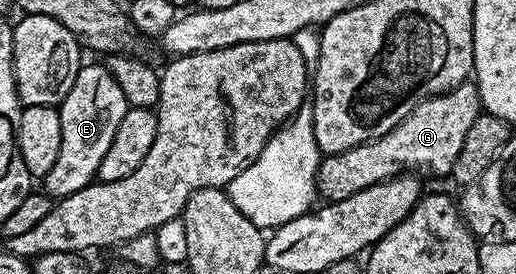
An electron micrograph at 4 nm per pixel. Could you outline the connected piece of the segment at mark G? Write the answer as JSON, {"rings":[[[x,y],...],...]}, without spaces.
{"rings":[[[465,82],[440,96],[430,96],[414,110],[394,130],[390,130],[382,138],[371,140],[368,144],[359,144],[345,152],[334,152],[325,155],[320,161],[320,169],[316,171],[316,191],[324,202],[350,198],[350,194],[358,194],[358,190],[366,190],[366,186],[374,186],[383,180],[395,180],[396,177],[420,172],[433,172],[436,176],[447,177],[452,171],[454,162],[458,162],[458,154],[462,154],[462,142],[466,142],[466,134],[470,134],[470,126],[474,126],[477,116],[481,115],[480,95],[475,83]]]}

